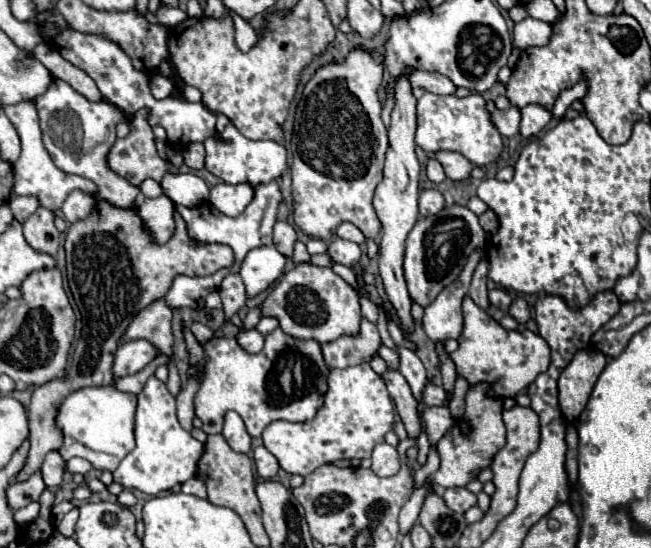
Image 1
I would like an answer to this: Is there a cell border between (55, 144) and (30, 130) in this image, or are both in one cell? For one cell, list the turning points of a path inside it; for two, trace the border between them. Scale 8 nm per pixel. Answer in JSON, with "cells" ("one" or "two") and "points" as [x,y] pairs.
{"cells":"two","points":[[34,101],[35,107],[38,109],[43,143],[54,164],[68,174],[75,174],[76,176],[91,180],[96,185],[96,195],[94,196]]}

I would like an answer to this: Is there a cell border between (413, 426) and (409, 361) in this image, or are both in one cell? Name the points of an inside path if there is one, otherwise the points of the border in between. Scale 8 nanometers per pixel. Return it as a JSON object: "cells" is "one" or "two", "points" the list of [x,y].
{"cells":"two","points":[[398,369],[410,385],[414,398],[417,400],[417,411],[420,418]]}

